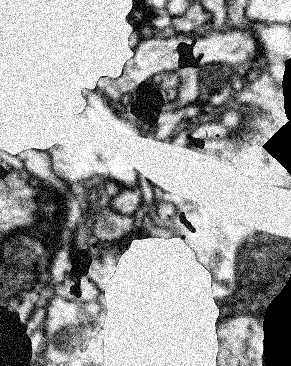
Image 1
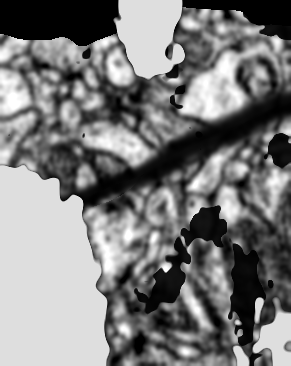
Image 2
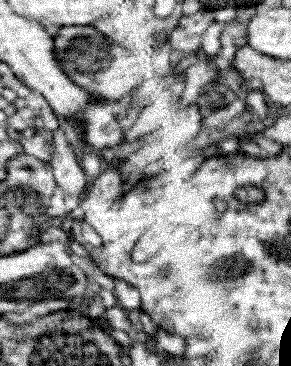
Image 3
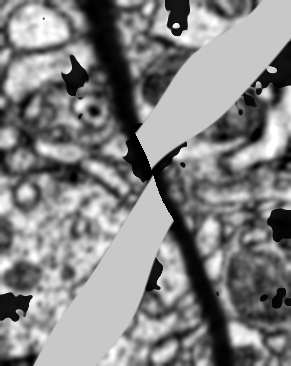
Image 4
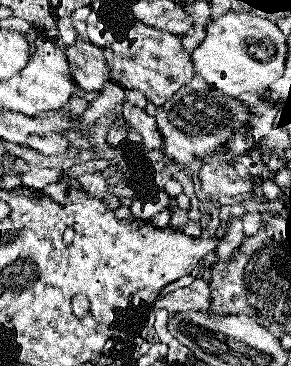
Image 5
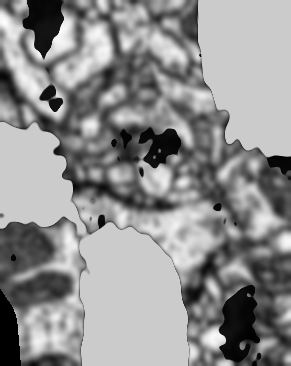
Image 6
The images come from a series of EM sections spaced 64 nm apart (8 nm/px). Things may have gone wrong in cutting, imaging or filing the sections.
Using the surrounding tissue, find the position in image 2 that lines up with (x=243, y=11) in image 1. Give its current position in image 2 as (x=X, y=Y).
(x=32, y=100)

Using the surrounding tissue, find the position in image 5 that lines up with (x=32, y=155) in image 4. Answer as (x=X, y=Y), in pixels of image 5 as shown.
(x=0, y=177)

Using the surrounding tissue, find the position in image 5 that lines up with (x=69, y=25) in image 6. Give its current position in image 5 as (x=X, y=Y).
(x=31, y=43)

